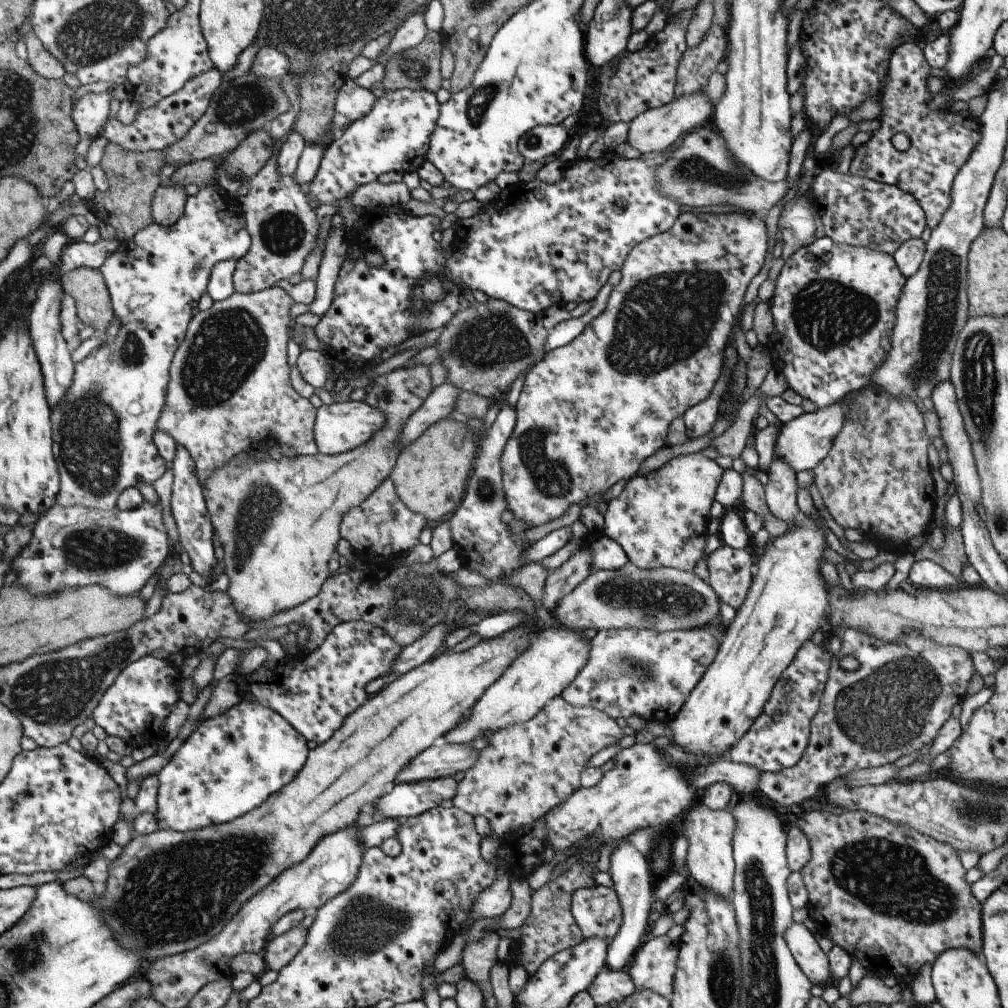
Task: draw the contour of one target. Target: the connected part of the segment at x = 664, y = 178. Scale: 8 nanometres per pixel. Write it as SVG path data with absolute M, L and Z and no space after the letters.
M703 125L685 134L681 146L656 168L654 180L656 188L679 206L703 208L713 204L727 204L754 214L766 213L788 189L784 180L765 182L745 172L745 168L741 168L741 164L729 156L721 136L717 136L709 126Z

